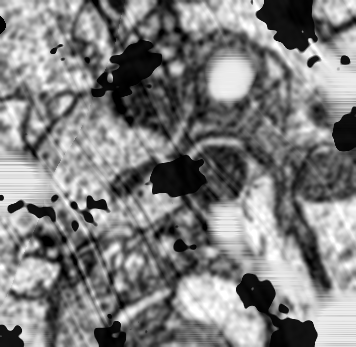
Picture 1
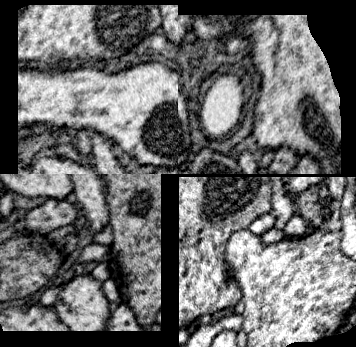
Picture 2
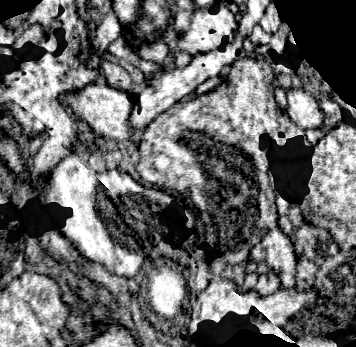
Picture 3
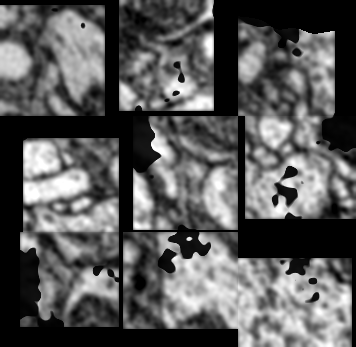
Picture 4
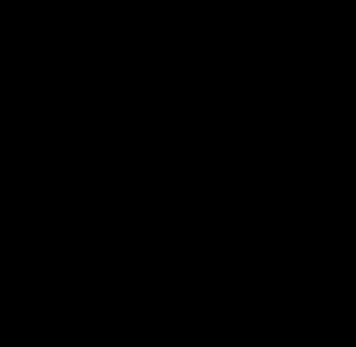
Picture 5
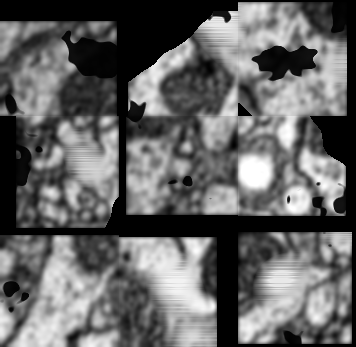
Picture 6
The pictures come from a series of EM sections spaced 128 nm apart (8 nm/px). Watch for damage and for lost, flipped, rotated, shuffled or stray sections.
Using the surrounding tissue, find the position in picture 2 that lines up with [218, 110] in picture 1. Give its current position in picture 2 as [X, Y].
[197, 118]

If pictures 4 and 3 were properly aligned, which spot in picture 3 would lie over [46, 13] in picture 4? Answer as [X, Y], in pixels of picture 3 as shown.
[107, 297]

